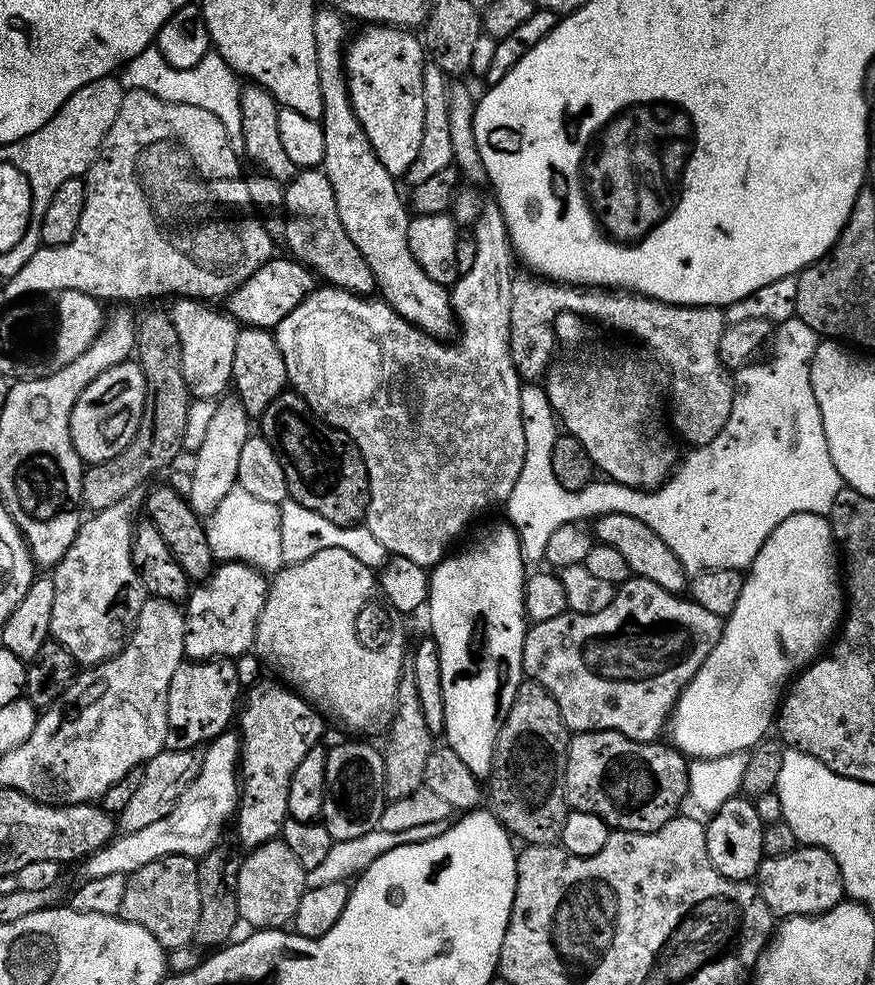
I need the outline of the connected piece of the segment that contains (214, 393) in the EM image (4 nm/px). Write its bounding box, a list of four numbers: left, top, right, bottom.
[170,298,237,401]

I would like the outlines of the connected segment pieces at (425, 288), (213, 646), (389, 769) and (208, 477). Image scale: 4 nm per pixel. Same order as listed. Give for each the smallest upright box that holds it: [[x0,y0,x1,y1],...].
[[316,23,458,342],[183,560,269,661],[383,671,434,800],[186,396,252,518]]

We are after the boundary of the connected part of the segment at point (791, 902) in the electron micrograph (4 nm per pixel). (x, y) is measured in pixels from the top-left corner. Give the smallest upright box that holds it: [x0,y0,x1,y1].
[754,846,846,918]

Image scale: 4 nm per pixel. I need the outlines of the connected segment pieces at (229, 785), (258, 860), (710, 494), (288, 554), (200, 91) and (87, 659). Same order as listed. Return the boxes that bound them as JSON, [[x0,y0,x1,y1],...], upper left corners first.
[[83,731,240,879],[234,838,306,930],[506,318,842,574],[279,498,390,570],[118,50,242,138],[49,487,148,667]]

